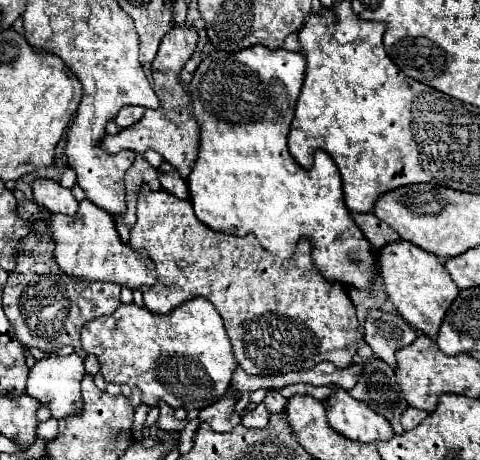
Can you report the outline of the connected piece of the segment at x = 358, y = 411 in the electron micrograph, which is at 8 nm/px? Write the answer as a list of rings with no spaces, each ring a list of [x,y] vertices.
[[[337,386],[335,394],[329,396],[329,402],[327,418],[337,434],[359,444],[371,444],[377,440],[387,442],[395,436],[391,424],[383,416],[377,416],[371,408],[365,408],[365,404],[357,404],[347,390]]]

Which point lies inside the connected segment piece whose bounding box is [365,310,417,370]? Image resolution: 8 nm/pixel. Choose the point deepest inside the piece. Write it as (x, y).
(385, 334)

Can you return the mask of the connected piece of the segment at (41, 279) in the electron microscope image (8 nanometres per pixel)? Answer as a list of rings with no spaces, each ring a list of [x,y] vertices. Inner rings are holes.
[[[35,222],[33,232],[23,240],[23,250],[17,256],[17,268],[9,274],[3,290],[5,316],[9,318],[17,340],[25,348],[39,348],[55,354],[63,346],[71,344],[75,352],[85,358],[87,354],[81,350],[79,332],[87,320],[109,316],[119,307],[121,286],[112,282],[73,284],[73,280],[65,280],[57,268],[53,248],[55,242],[47,224]]]

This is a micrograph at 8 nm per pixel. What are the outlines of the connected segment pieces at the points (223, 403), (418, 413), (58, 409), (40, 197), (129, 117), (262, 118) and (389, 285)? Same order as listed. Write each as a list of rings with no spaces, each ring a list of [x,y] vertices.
[[[229,392],[225,398],[215,402],[213,406],[201,410],[197,420],[199,420],[199,424],[207,422],[211,426],[211,430],[215,430],[215,432],[233,430],[241,422],[241,416],[235,412],[235,404],[237,404],[237,394]]]
[[[407,408],[405,416],[401,418],[401,424],[405,430],[413,430],[417,424],[421,424],[425,418],[429,416],[429,412],[425,410],[417,410],[417,408]]]
[[[77,354],[71,356],[49,356],[39,360],[27,378],[27,394],[35,400],[39,400],[43,406],[51,410],[53,418],[65,418],[71,414],[79,414],[83,410],[83,398],[81,398],[81,380],[85,376],[83,360]]]
[[[35,180],[33,194],[35,194],[35,202],[45,210],[49,210],[51,214],[75,216],[79,210],[79,202],[75,200],[73,192],[53,180]]]
[[[125,106],[125,108],[121,108],[121,112],[117,114],[115,122],[117,122],[119,128],[129,128],[129,126],[133,126],[135,122],[139,122],[139,120],[143,118],[143,114],[145,114],[145,108],[143,108],[143,106]]]
[[[253,46],[235,54],[215,52],[215,48],[207,50],[189,84],[193,114],[201,128],[199,156],[187,178],[191,204],[195,216],[211,230],[231,236],[253,234],[267,252],[279,256],[281,260],[289,260],[297,248],[299,238],[305,236],[313,244],[315,268],[325,280],[369,292],[375,276],[379,274],[377,252],[371,250],[369,240],[363,236],[361,228],[357,228],[351,212],[343,202],[341,174],[335,162],[329,154],[317,150],[313,168],[303,170],[287,150],[287,134],[295,116],[295,104],[303,86],[303,78],[305,58],[299,52],[287,52],[283,48],[269,52],[261,46]]]
[[[395,242],[379,250],[379,264],[381,264],[381,276],[389,300],[399,310],[399,314],[413,328],[421,330],[429,338],[435,338],[445,318],[445,312],[449,310],[449,306],[459,294],[459,288],[453,284],[449,272],[445,270],[443,260],[437,258],[435,254],[425,252],[415,244]]]

